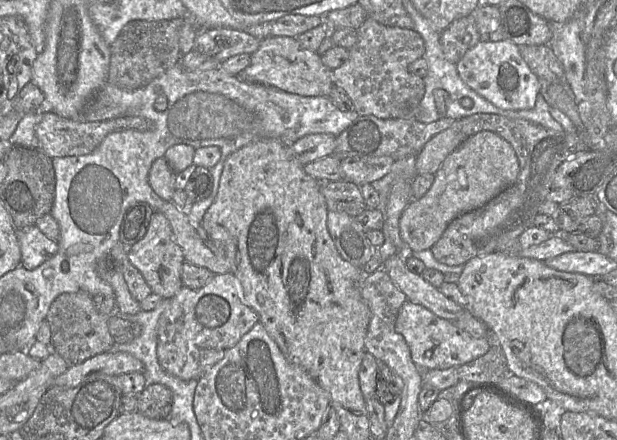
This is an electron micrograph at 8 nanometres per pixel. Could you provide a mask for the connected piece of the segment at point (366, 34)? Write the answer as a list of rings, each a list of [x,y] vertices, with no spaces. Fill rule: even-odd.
[[[369,17],[357,29],[357,35],[356,44],[349,49],[348,60],[332,70],[334,85],[346,92],[358,115],[373,115],[381,119],[415,118],[415,112],[425,93],[425,84],[422,77],[408,71],[408,66],[425,53],[422,36],[414,29],[386,26]]]

